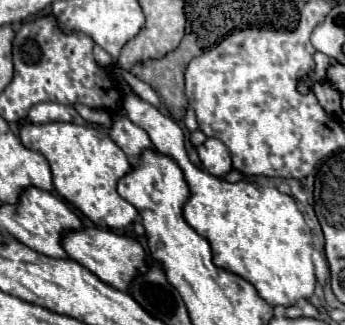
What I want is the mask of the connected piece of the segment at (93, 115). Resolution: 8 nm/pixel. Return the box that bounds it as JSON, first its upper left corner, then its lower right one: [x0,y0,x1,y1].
[73,105,111,127]

